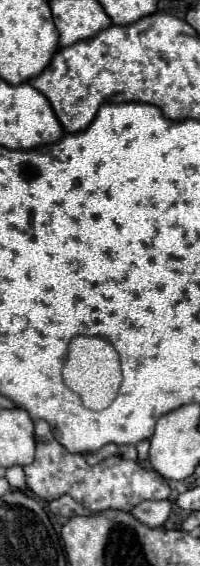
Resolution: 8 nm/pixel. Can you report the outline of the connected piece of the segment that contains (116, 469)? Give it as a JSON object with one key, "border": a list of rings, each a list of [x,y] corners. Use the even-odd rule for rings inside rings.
{"border":[[[45,421],[35,423],[35,445],[37,445],[35,461],[25,465],[23,471],[25,471],[29,491],[45,501],[53,501],[55,497],[61,495],[71,495],[75,501],[83,503],[93,513],[99,513],[107,509],[129,511],[145,499],[153,499],[153,501],[169,499],[171,489],[167,481],[153,469],[121,457],[109,457],[103,463],[91,467],[87,465],[83,455],[73,455],[67,449],[63,449],[63,445],[59,445],[59,441],[51,433],[51,427]]]}

